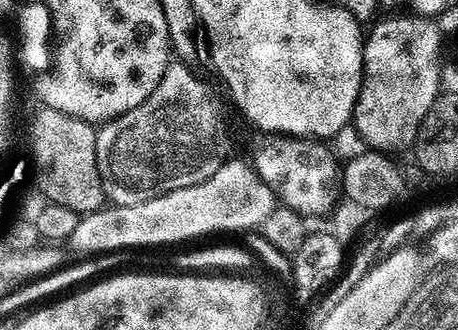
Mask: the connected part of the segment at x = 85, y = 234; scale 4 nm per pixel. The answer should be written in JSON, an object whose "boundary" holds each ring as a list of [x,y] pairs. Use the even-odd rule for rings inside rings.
{"boundary":[[[234,158],[224,162],[217,172],[213,172],[213,176],[209,176],[209,180],[201,184],[177,188],[141,204],[107,204],[82,215],[77,228],[73,228],[66,238],[66,245],[83,254],[79,256],[99,256],[107,252],[103,250],[127,250],[130,246],[167,246],[170,242],[187,244],[191,242],[190,238],[199,238],[214,230],[254,231],[265,216],[269,216],[277,199],[250,161]]]}

